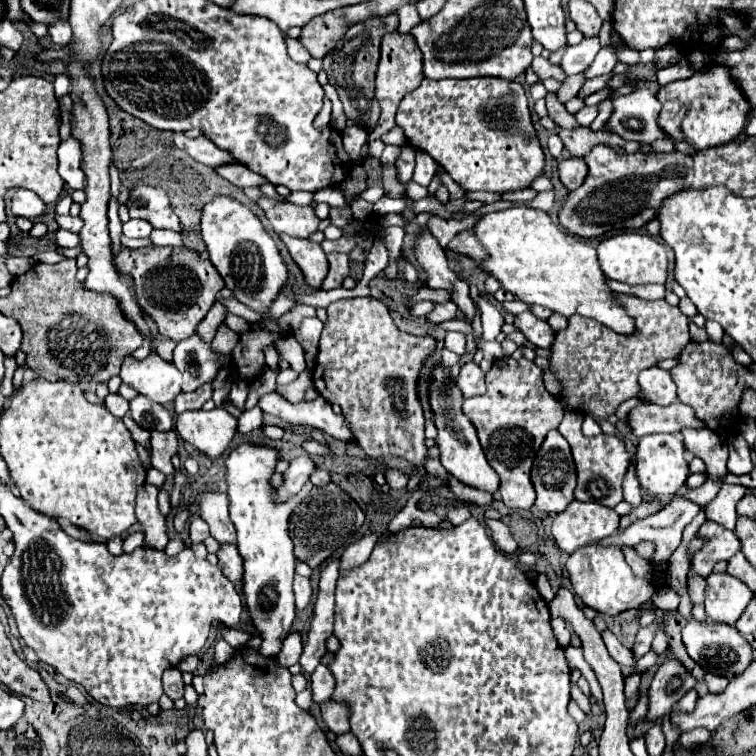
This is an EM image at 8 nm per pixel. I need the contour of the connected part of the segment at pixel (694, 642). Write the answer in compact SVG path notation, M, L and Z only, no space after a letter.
M689 620L681 634L683 634L683 642L685 642L685 648L687 648L689 656L697 664L701 664L705 672L733 678L737 674L743 674L743 670L747 670L747 666L753 660L751 644L739 634L739 630L735 626L717 624L717 622L709 622L709 620L705 620L705 622Z

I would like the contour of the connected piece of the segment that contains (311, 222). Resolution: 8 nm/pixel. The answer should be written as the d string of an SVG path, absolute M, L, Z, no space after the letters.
M261 198L257 202L265 216L269 218L275 234L289 234L295 238L309 238L321 224L315 216L313 206L297 206L291 202L277 202L271 198Z

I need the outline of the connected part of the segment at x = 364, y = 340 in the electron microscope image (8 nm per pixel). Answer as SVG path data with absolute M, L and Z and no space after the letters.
M343 298L327 306L327 322L321 332L319 352L313 368L313 384L317 392L331 404L339 404L343 418L349 424L357 444L371 458L401 456L415 466L423 466L427 474L447 474L439 458L427 456L425 446L425 416L417 394L417 382L427 358L435 352L437 340L433 336L413 336L401 332L389 314L389 308L377 298Z

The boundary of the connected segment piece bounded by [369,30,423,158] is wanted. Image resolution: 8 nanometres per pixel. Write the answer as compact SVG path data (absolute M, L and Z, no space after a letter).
M393 30L391 34L383 36L381 60L379 60L379 70L377 70L377 88L375 88L375 96L381 104L381 118L379 118L375 134L371 134L371 138L369 138L369 154L373 158L381 158L383 148L379 148L379 138L395 126L395 112L397 112L401 98L405 94L413 92L421 84L421 80L423 80L422 62L422 53L419 46L415 46L415 38L411 34L401 34L399 30Z

